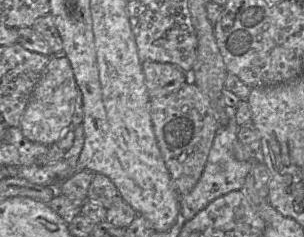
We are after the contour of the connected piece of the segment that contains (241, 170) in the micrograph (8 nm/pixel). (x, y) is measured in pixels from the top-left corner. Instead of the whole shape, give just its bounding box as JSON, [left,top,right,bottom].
[180,107,254,221]

